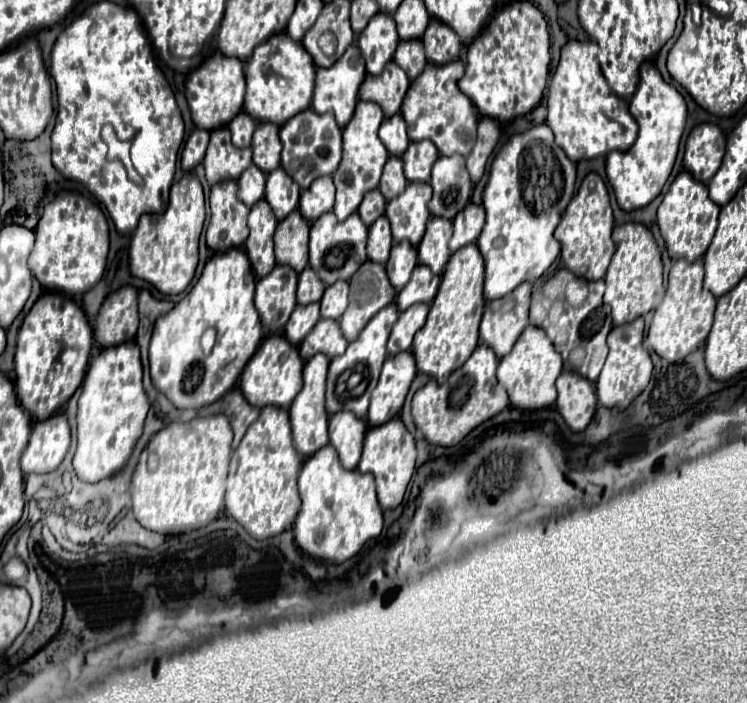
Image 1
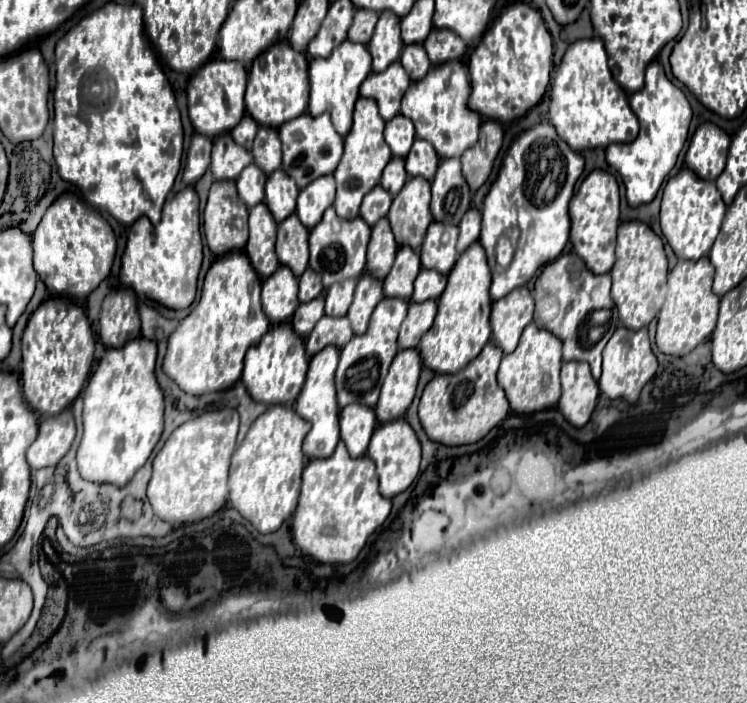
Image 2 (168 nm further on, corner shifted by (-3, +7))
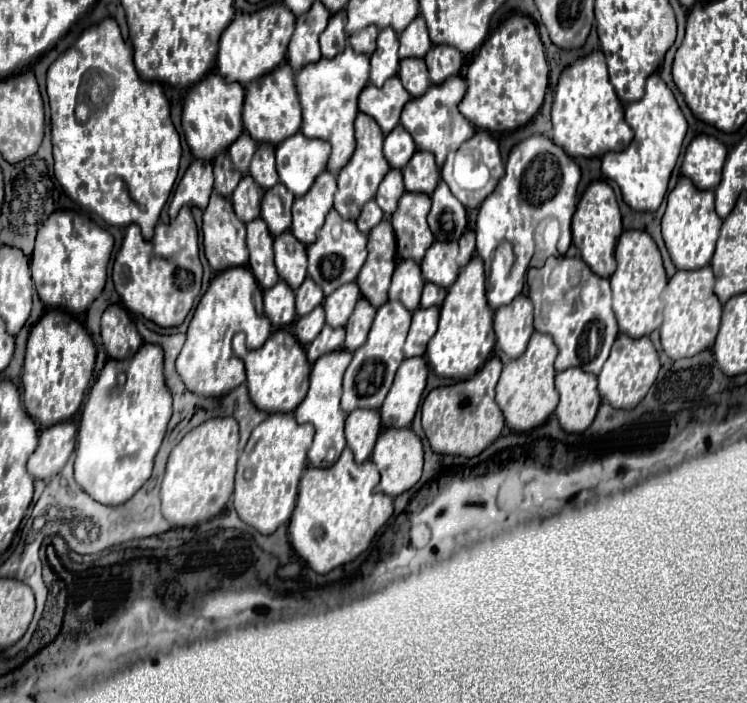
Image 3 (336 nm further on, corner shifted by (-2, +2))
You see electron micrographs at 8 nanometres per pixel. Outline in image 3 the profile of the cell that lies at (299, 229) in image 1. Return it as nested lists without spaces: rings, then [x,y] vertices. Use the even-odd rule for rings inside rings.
[[[285,231],[275,237],[275,267],[279,277],[289,283],[293,289],[303,283],[307,277],[307,249],[301,241],[295,239],[291,231]]]

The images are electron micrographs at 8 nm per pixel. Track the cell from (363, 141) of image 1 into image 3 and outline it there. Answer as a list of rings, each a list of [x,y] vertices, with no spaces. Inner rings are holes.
[[[359,113],[355,119],[355,141],[357,141],[357,147],[355,147],[349,163],[337,173],[337,187],[339,189],[335,193],[335,211],[347,221],[357,221],[361,207],[375,197],[381,179],[389,171],[389,163],[383,155],[385,135],[383,135],[381,127],[375,123],[375,119],[371,119],[365,113]]]

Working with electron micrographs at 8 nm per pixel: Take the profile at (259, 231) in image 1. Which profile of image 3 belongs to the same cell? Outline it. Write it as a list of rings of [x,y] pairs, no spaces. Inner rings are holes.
[[[253,219],[247,223],[247,247],[249,247],[249,269],[263,289],[273,287],[279,281],[273,263],[273,235],[263,219]]]

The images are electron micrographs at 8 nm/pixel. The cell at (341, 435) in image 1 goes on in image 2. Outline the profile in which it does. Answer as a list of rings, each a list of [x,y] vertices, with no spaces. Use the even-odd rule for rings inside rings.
[[[360,402],[348,404],[340,412],[340,438],[344,440],[352,458],[360,458],[366,454],[370,436],[376,426],[374,408],[364,406]]]

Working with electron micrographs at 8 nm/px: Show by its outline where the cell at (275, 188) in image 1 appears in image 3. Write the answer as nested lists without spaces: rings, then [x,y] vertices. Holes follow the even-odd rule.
[[[277,183],[265,191],[261,201],[261,219],[267,223],[271,235],[281,235],[291,227],[293,201],[295,197],[287,191],[287,187],[283,187],[283,183]]]

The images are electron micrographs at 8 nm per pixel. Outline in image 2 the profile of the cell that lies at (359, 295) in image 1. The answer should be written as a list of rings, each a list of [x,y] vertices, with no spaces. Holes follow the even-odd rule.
[[[362,274],[358,280],[356,292],[354,292],[354,302],[348,310],[348,318],[352,322],[354,334],[364,334],[368,328],[370,314],[374,312],[376,304],[384,298],[382,294],[382,282],[372,278],[370,274]]]

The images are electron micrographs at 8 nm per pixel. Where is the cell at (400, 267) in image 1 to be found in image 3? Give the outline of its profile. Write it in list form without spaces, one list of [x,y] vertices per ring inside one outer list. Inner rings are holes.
[[[411,259],[397,263],[389,289],[389,301],[399,301],[409,311],[415,311],[419,307],[419,295],[423,291],[423,283],[425,279],[419,271],[419,263]]]

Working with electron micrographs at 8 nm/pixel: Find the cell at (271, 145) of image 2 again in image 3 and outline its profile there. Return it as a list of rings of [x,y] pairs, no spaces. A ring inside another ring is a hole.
[[[261,143],[257,147],[249,173],[263,189],[271,189],[279,181],[279,175],[275,171],[275,147],[273,145]]]

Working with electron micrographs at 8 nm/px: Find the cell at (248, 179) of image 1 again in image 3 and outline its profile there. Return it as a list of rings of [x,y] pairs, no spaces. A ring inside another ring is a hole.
[[[245,175],[237,189],[233,191],[231,203],[233,209],[237,213],[237,217],[243,223],[249,223],[251,219],[259,217],[259,207],[261,207],[261,197],[263,197],[263,187],[259,187],[259,183],[255,183],[255,179],[251,179],[251,175]]]

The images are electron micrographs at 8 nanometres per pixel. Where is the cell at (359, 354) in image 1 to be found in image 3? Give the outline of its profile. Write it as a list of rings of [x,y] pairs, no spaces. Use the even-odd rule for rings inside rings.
[[[385,303],[377,309],[375,323],[371,325],[369,339],[363,347],[353,351],[353,359],[343,377],[343,397],[341,409],[351,413],[353,409],[379,409],[391,389],[397,367],[403,361],[403,343],[411,325],[411,311],[401,303]]]

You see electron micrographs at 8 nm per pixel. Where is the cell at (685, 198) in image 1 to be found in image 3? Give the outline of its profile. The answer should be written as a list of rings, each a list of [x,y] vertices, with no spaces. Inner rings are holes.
[[[681,177],[675,189],[667,197],[667,209],[661,219],[663,239],[671,253],[675,267],[677,269],[699,269],[699,267],[709,265],[721,225],[723,225],[723,219],[715,213],[713,191],[701,191],[693,185],[689,177]]]

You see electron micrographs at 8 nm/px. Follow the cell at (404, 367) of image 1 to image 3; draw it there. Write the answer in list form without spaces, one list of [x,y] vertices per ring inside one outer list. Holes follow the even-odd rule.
[[[423,357],[403,359],[393,387],[381,407],[383,427],[409,427],[413,421],[427,381],[427,361]]]

